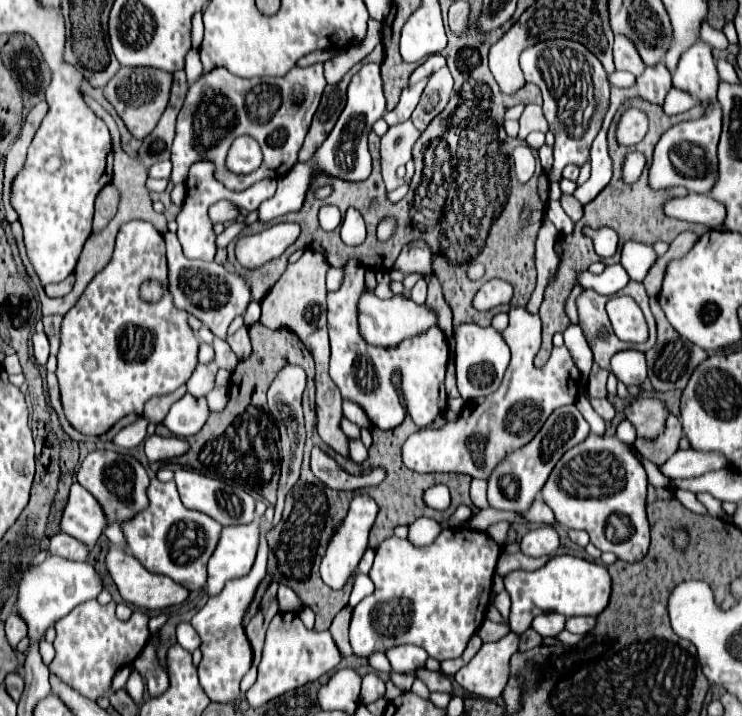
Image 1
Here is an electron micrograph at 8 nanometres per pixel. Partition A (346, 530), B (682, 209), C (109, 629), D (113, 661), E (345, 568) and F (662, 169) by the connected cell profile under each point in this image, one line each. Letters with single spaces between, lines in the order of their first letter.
A E
B
C D
F

